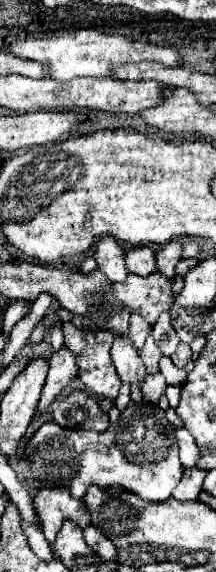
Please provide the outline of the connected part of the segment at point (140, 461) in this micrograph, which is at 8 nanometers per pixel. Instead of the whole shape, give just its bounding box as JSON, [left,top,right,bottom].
[17,403,183,501]

